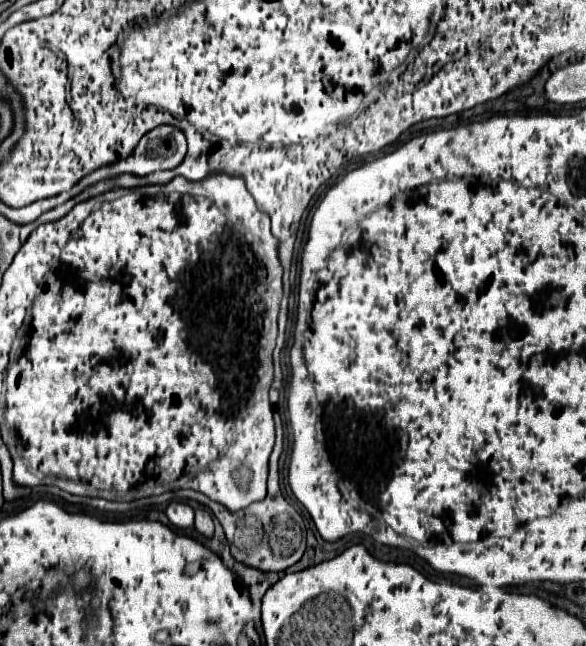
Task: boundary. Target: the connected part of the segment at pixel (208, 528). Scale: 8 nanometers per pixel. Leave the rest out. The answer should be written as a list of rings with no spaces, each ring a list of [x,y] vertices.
[[[196,509],[196,519],[194,519],[194,525],[196,525],[196,531],[202,533],[204,537],[210,537],[214,533],[214,523],[212,523],[212,517],[204,511],[204,509]]]

